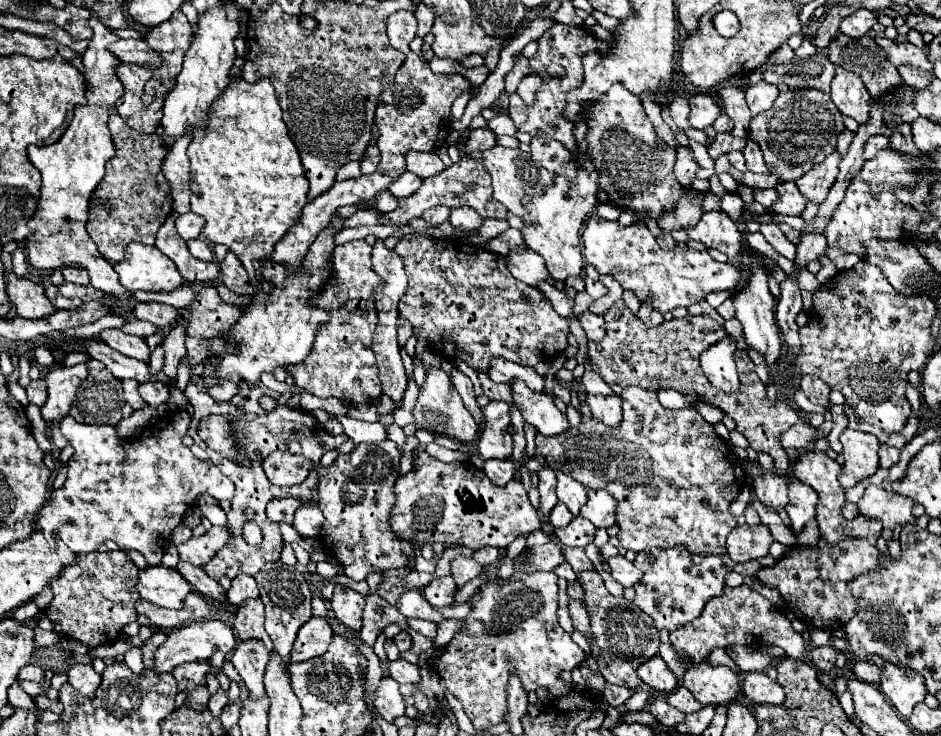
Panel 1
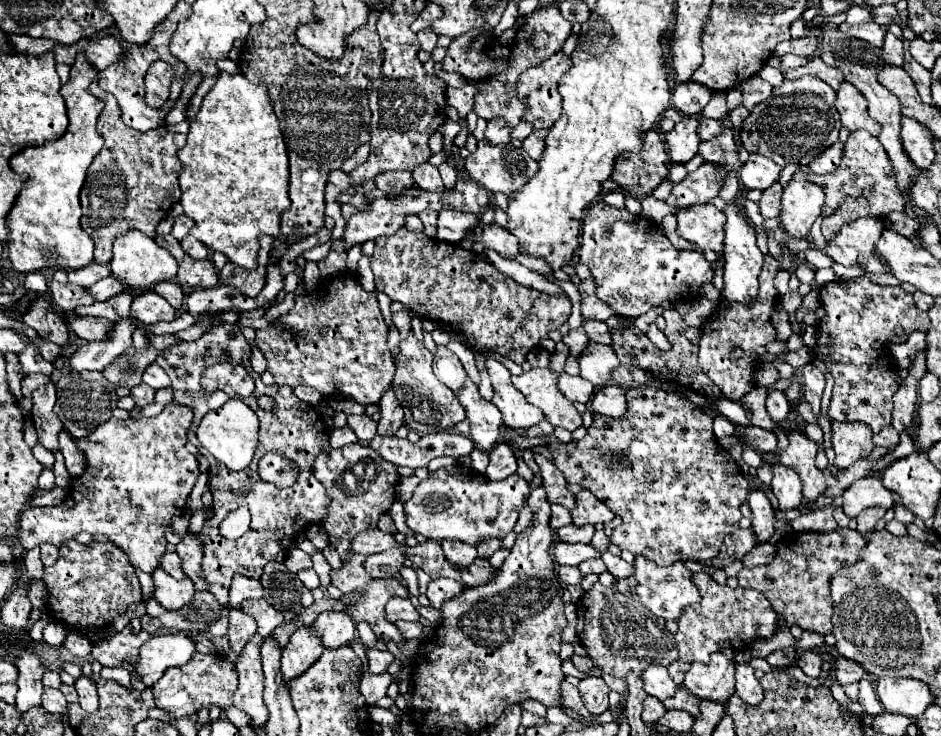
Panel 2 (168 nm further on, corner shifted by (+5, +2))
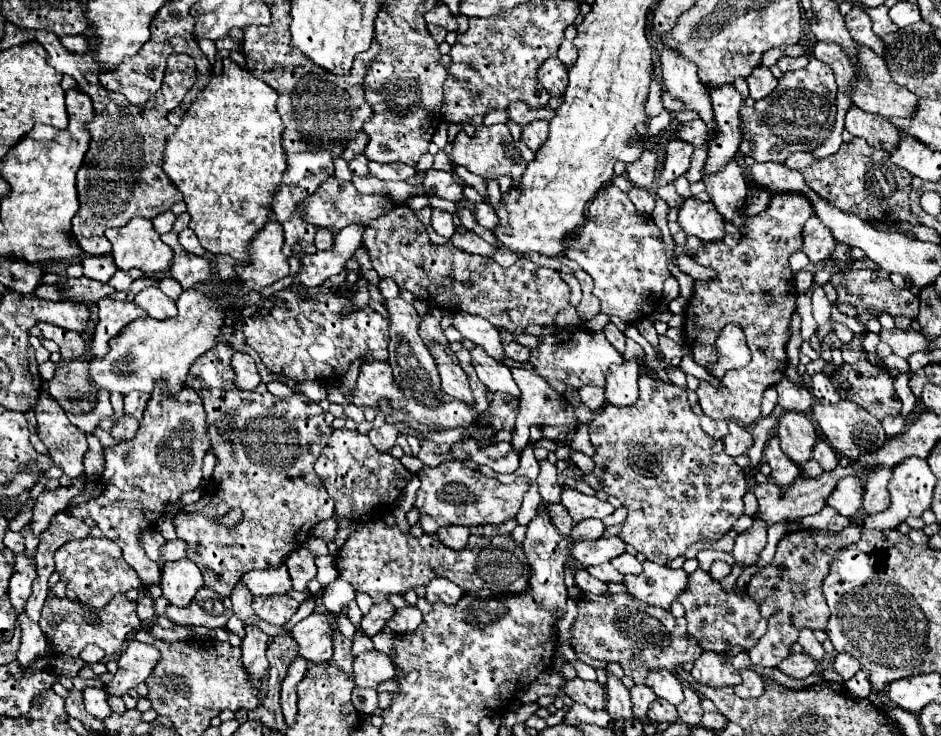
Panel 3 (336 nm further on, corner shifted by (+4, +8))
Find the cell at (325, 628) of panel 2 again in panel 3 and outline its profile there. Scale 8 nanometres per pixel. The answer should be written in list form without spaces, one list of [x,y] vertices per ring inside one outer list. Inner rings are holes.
[[[313,612],[293,626],[293,638],[299,644],[299,656],[303,656],[309,666],[327,662],[333,656],[333,624],[327,612]]]

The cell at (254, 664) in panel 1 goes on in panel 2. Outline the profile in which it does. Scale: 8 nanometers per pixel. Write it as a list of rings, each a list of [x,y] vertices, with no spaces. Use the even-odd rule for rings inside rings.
[[[230,608],[228,614],[228,640],[230,640],[230,648],[240,654],[242,648],[246,646],[248,638],[256,632],[256,620],[248,614],[244,614],[242,610]]]

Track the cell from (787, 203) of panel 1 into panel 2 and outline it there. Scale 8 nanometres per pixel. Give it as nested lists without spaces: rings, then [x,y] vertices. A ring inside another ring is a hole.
[[[774,184],[772,188],[762,192],[758,208],[760,208],[760,214],[764,218],[776,218],[780,214],[780,196],[782,196],[782,186],[780,184]]]

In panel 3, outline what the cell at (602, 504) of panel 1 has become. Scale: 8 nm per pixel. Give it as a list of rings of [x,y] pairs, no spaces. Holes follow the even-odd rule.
[[[565,488],[561,492],[561,504],[569,510],[573,522],[579,522],[585,518],[605,518],[615,510],[609,502],[601,502],[595,496],[587,496],[573,488]]]

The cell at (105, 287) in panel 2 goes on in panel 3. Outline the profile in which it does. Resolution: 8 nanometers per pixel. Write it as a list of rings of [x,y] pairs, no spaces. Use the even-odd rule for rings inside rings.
[[[117,270],[107,284],[111,284],[115,290],[129,290],[131,282],[137,280],[137,278],[141,278],[141,272],[137,272],[137,270],[129,270],[129,272]]]

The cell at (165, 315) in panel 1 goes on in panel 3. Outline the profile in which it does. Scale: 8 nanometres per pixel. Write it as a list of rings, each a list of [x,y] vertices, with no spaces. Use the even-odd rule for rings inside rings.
[[[149,286],[135,296],[135,302],[155,320],[165,320],[177,316],[177,306],[171,298],[167,298],[157,286]]]

